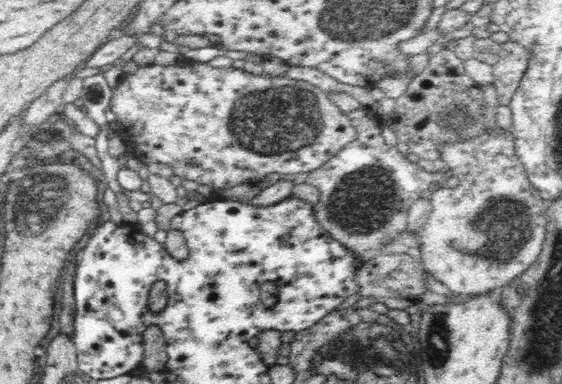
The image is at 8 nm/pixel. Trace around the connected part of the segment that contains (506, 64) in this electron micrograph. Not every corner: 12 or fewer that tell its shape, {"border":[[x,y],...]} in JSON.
{"border":[[516,41],[501,45],[493,84],[506,102],[528,68],[530,52]]}

